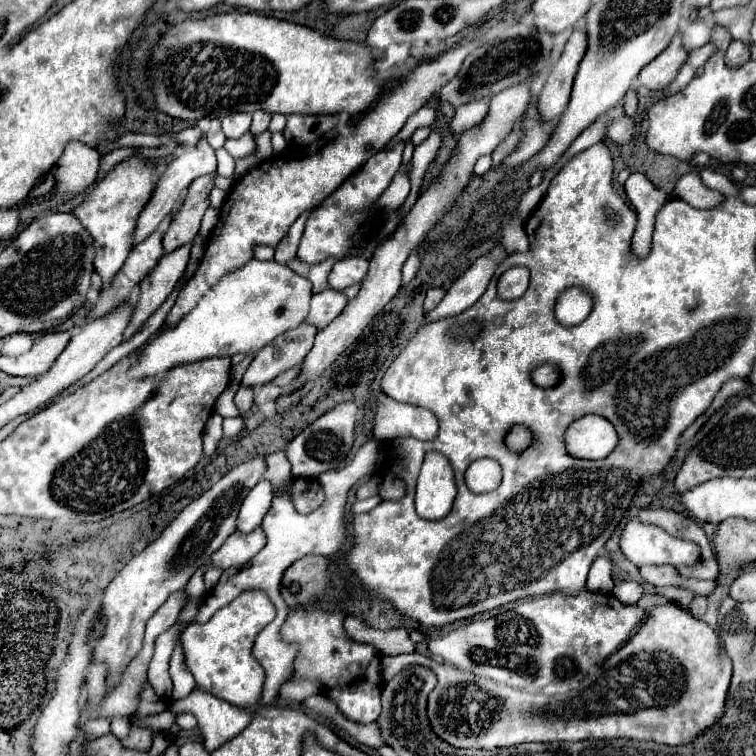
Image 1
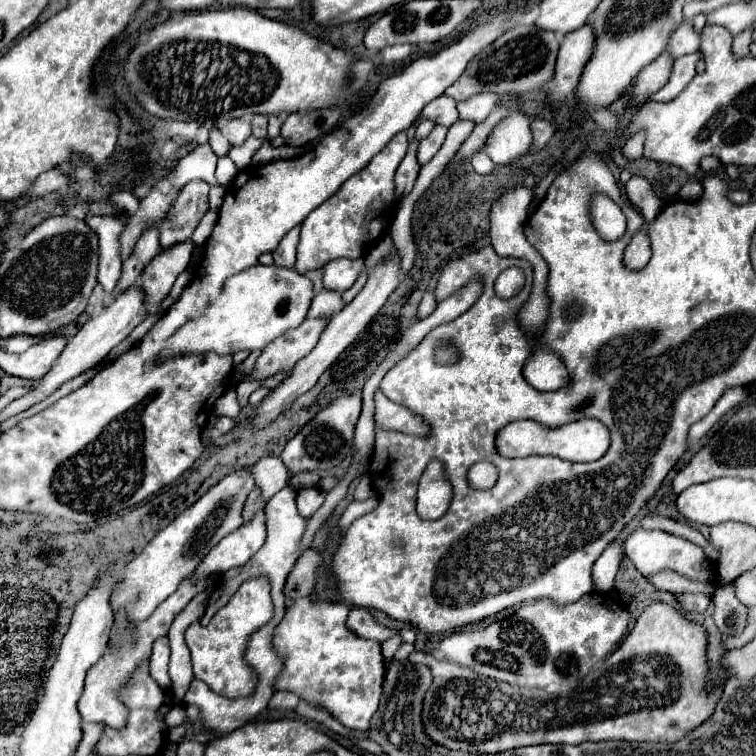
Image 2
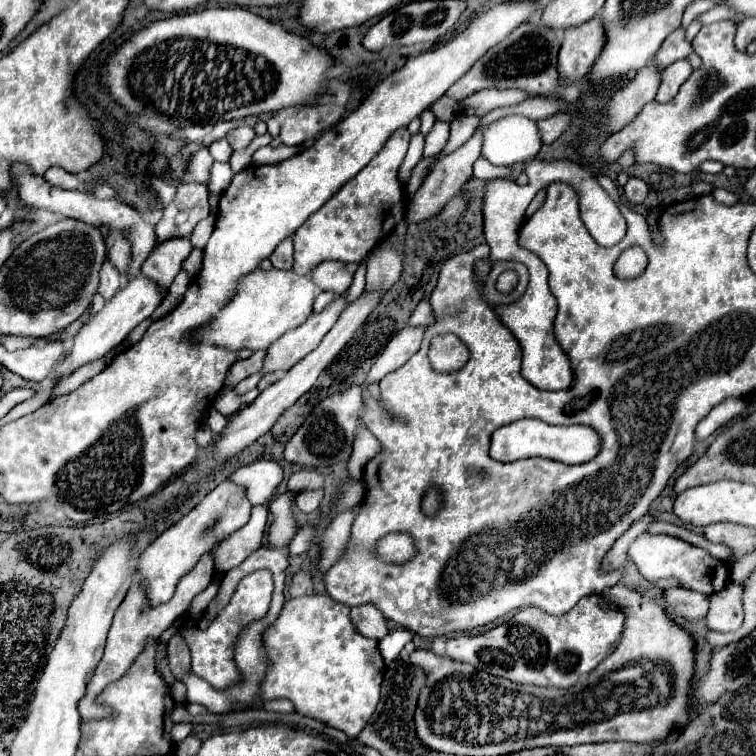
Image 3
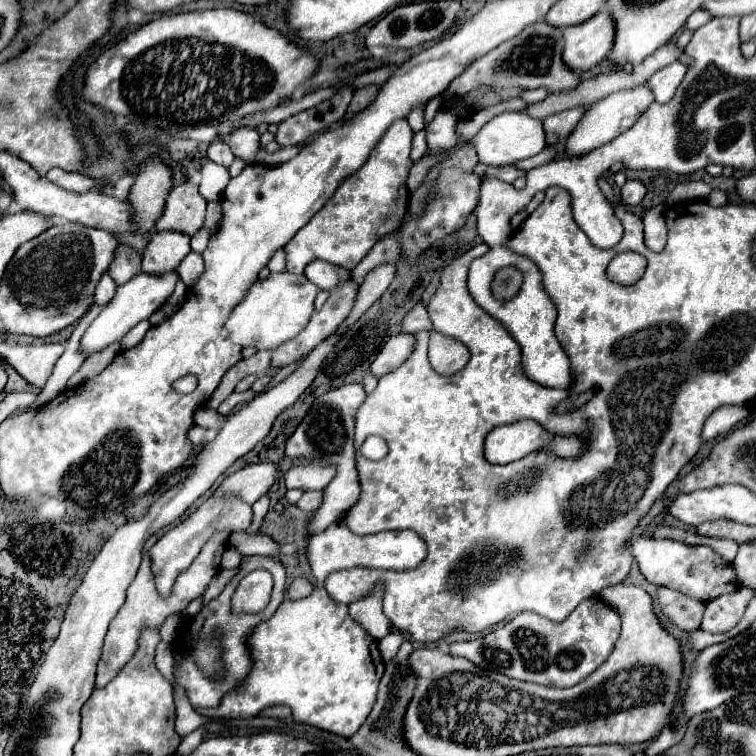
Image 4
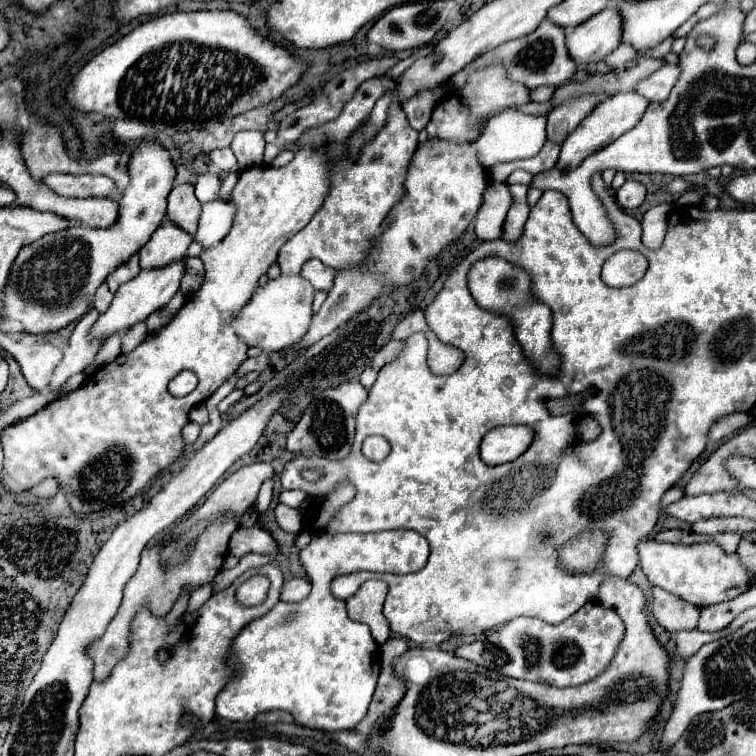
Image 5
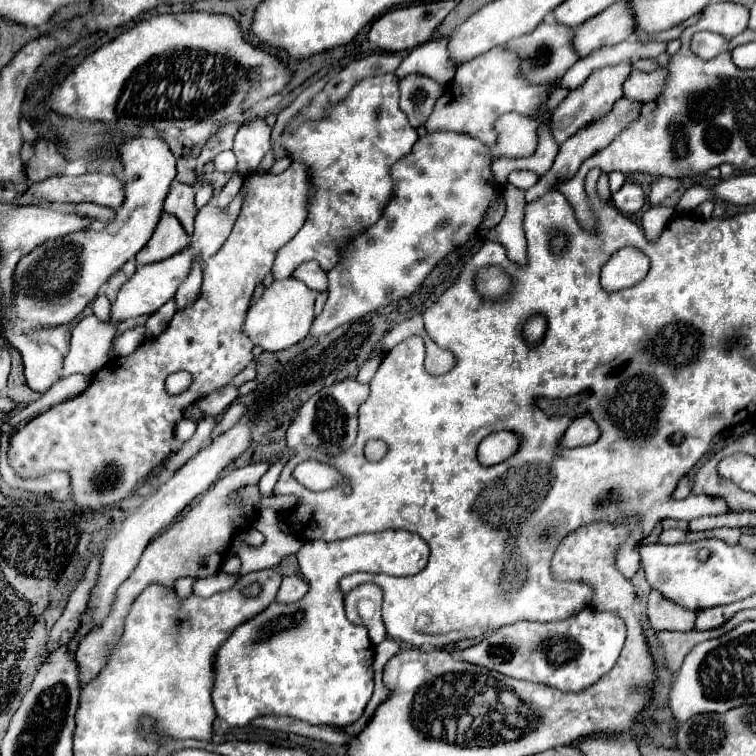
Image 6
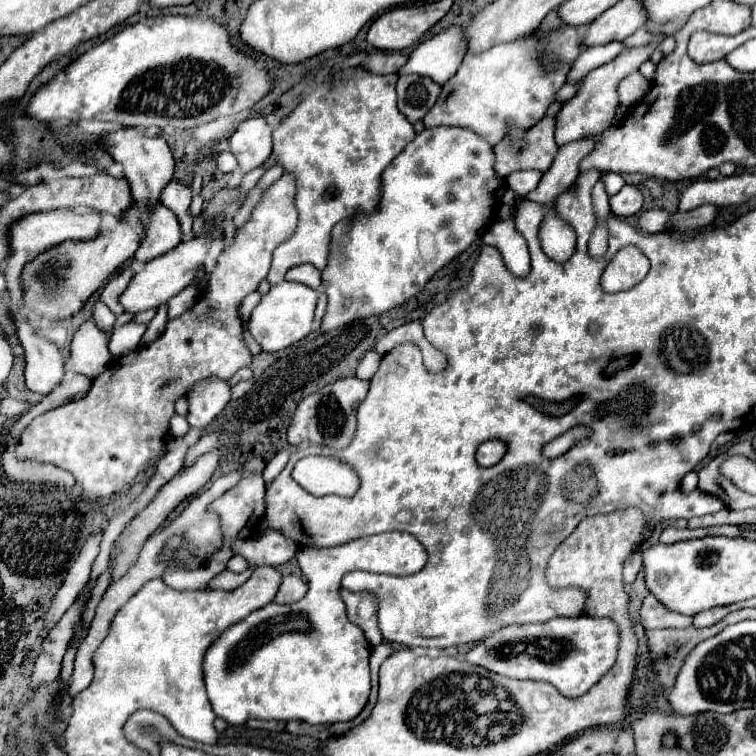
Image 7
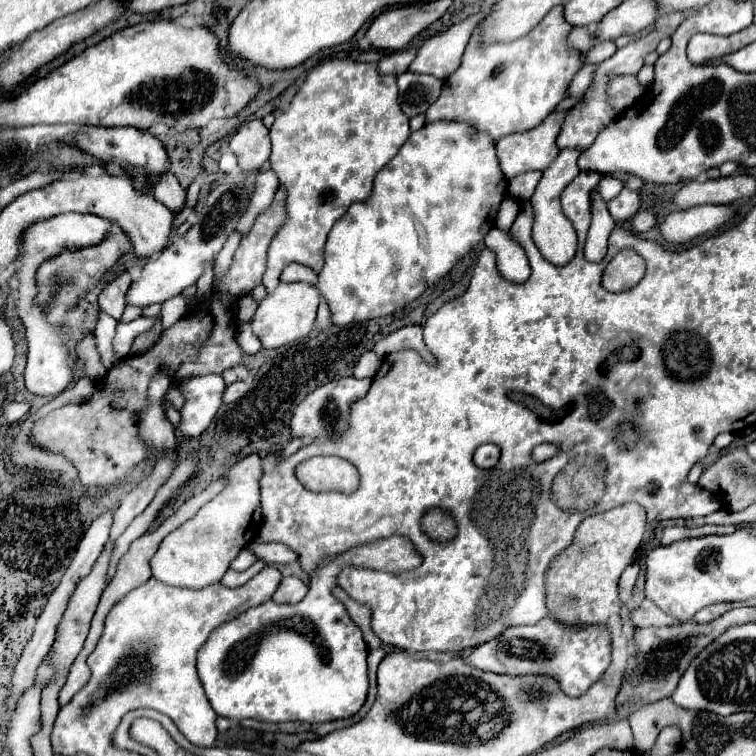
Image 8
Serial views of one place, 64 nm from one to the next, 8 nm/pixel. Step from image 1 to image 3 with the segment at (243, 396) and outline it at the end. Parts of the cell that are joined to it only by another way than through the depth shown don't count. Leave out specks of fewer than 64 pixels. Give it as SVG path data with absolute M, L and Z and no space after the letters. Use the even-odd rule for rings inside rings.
M254 374L254 376L248 376L248 378L244 378L234 390L238 392L238 394L246 394L246 392L250 392L250 390L254 390L256 386L258 386L258 380L260 380L262 376L260 374Z

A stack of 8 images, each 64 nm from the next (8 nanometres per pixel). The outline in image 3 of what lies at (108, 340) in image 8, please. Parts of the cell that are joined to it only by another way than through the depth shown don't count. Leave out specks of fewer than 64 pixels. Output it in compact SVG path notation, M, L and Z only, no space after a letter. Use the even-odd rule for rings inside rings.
M106 258L104 264L102 264L102 270L100 270L100 286L98 286L98 292L106 300L110 300L120 286L122 286L122 276L120 276L120 272L116 272L114 264L110 264L110 260Z

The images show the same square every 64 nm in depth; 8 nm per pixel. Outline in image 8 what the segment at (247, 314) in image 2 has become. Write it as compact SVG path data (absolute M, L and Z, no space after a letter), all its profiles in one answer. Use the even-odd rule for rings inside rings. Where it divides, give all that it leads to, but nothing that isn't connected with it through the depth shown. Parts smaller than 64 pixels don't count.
M282 282L282 284L278 284L278 288L274 292L270 292L258 304L258 310L252 316L252 332L260 338L262 346L270 348L270 350L286 346L286 344L294 342L294 340L300 340L314 326L318 300L320 300L320 294L318 294L316 286L304 284L304 282L296 282L296 284Z

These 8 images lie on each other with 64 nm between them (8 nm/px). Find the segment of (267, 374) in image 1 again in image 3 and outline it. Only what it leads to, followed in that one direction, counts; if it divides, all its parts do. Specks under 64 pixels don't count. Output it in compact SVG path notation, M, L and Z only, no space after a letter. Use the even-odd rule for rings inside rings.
M340 296L324 312L312 314L300 328L286 332L280 340L276 340L276 344L272 344L272 348L266 350L262 372L276 372L276 370L286 372L306 354L310 354L320 344L328 328L334 326L346 304L348 302L344 300L344 296Z

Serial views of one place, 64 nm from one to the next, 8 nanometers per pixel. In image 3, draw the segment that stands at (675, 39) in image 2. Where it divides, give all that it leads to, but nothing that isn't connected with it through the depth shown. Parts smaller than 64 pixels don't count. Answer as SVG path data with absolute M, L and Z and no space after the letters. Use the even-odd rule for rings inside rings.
M680 26L676 32L672 32L672 36L668 36L668 40L664 40L660 52L654 56L654 60L650 60L650 64L666 68L668 64L686 58L688 54L692 54L692 42L686 38L686 28Z

